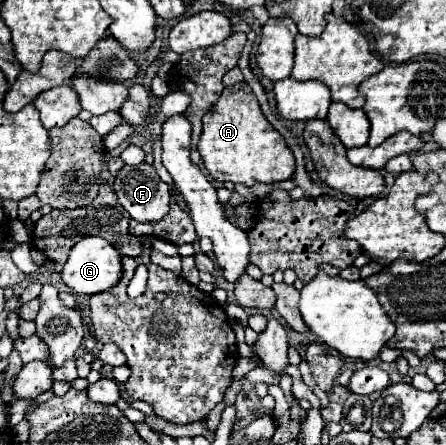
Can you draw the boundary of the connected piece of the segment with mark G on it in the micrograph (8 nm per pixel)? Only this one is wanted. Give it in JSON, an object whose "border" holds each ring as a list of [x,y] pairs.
{"border":[[[88,236],[70,250],[70,258],[62,270],[62,282],[82,296],[94,296],[98,292],[106,292],[108,288],[114,288],[120,282],[120,272],[122,272],[120,258],[122,254],[112,244],[108,244],[100,236]]]}

